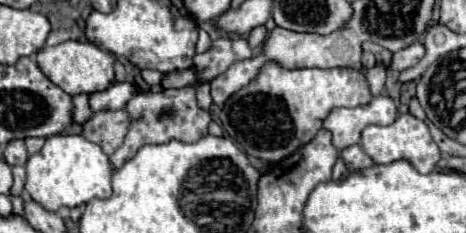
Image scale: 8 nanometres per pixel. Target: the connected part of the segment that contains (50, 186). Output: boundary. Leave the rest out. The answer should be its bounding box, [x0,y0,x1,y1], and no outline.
[25,135,113,211]

